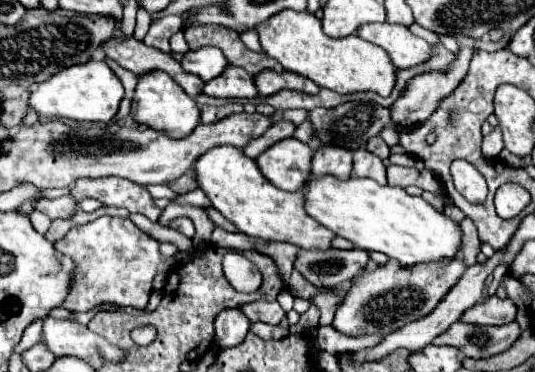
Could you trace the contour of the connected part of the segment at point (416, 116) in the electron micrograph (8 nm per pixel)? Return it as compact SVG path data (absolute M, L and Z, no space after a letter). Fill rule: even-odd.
M461 45L461 51L457 53L457 59L451 63L451 67L449 67L447 73L427 73L427 75L419 75L419 77L411 79L409 87L405 89L405 93L391 105L393 127L411 127L411 125L417 125L417 123L423 123L425 119L429 119L433 115L433 111L439 107L441 99L445 99L447 95L451 95L455 91L455 87L467 75L471 55L473 55L473 47Z

